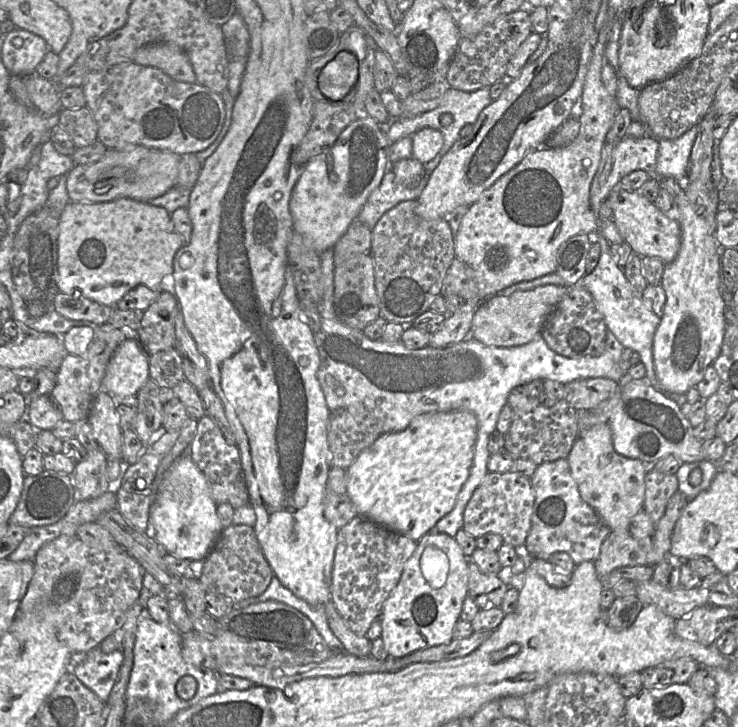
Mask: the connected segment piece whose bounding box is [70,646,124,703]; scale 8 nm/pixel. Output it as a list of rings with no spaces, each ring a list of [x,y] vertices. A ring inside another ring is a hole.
[[[99,646],[71,655],[71,672],[103,702],[107,702],[124,656],[117,649],[104,653]]]

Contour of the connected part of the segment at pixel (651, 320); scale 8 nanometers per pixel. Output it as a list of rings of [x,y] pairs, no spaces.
[[[599,232],[588,234],[592,243],[600,244],[601,253],[596,268],[586,273],[581,284],[591,293],[599,311],[603,314],[606,326],[625,348],[640,355],[645,366],[647,381],[657,390],[664,392],[655,373],[653,363],[653,339],[661,317],[657,316],[645,303],[643,295],[637,293],[625,277],[624,270],[618,266],[611,253],[611,243]]]

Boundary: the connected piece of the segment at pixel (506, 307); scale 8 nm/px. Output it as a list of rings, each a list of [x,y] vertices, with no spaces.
[[[544,285],[517,291],[510,296],[495,295],[483,301],[475,313],[471,337],[487,346],[514,347],[527,344],[541,334],[547,317],[567,291],[568,287],[565,286]]]

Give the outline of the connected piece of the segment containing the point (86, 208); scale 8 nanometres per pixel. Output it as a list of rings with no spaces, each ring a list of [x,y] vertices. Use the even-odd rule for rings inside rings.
[[[131,198],[105,202],[69,201],[59,221],[57,238],[57,285],[65,294],[81,292],[98,303],[115,306],[126,293],[138,285],[150,289],[162,287],[165,276],[173,274],[174,257],[184,245],[175,229],[172,214],[164,207]]]

